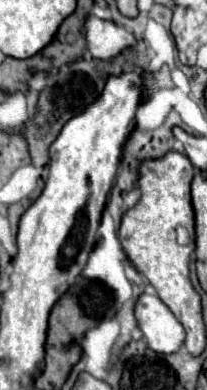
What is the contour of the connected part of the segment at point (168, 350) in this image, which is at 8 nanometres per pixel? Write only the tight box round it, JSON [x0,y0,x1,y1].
[135,293,185,355]

